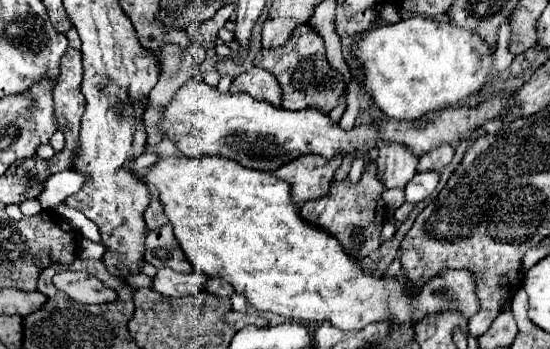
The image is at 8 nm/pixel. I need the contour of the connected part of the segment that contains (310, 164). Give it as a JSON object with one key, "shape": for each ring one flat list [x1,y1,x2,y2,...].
{"shape":[[302,156,286,166,280,166,274,174,290,184,292,200,296,206,302,206,308,200,322,198,330,190,334,170,340,166,340,160,332,162,314,156]]}

